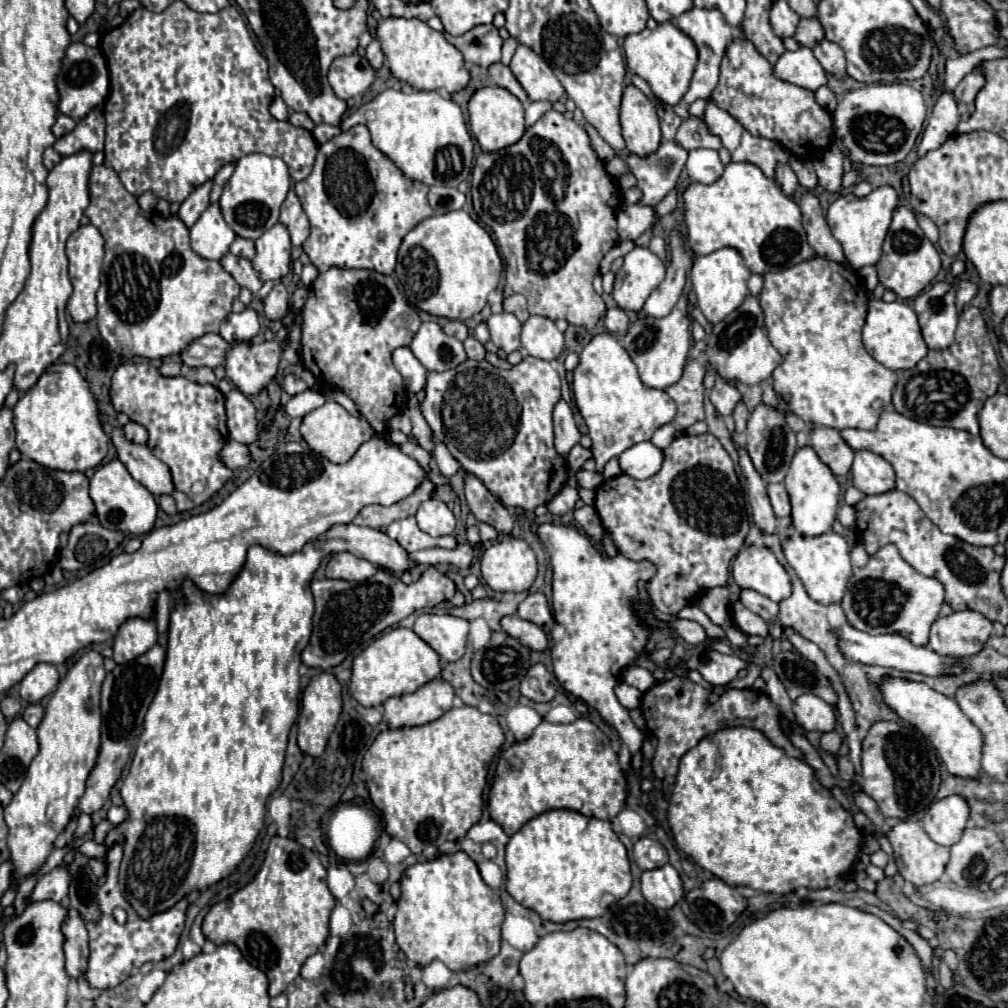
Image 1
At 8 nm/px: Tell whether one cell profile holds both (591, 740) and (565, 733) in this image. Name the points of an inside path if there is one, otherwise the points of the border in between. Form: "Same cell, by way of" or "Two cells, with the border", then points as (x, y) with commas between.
Same cell, by way of (577, 739)

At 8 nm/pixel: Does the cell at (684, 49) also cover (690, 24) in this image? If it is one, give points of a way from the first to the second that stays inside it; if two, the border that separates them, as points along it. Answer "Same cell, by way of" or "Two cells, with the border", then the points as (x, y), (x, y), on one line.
Two cells, with the border (675, 23), (686, 36), (692, 39), (698, 51), (698, 63), (682, 103)

